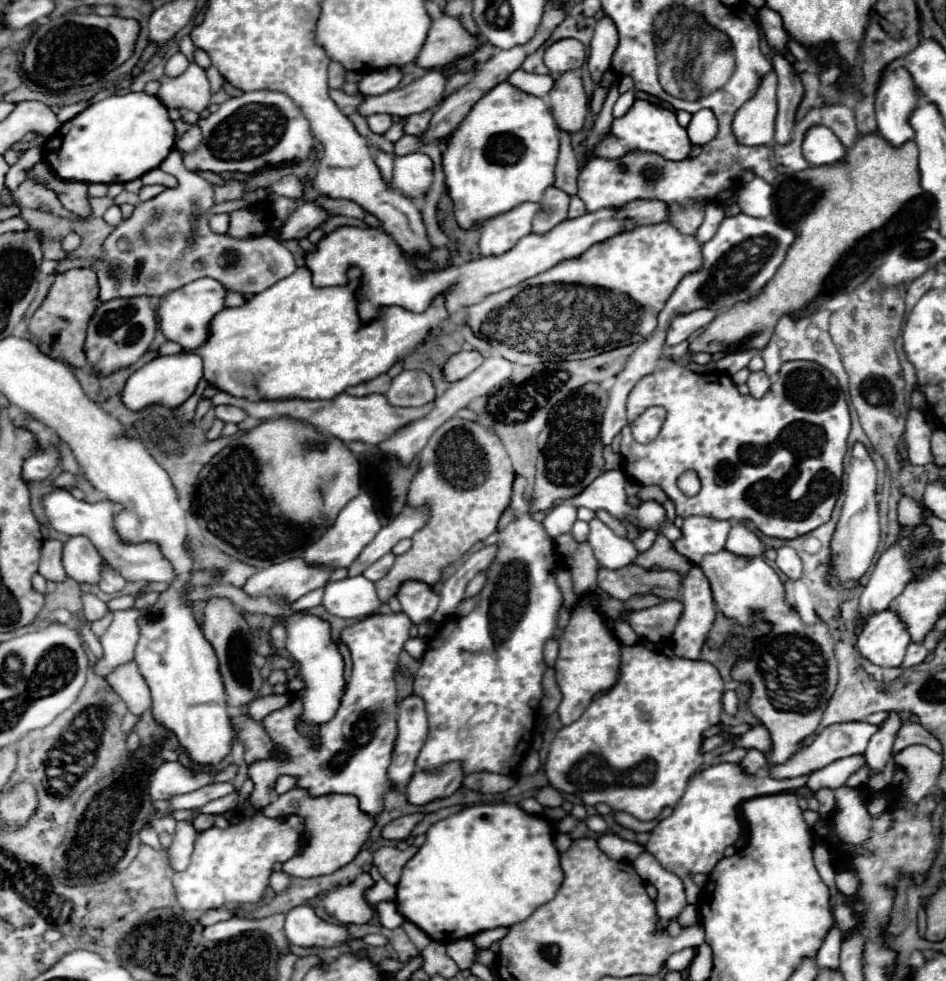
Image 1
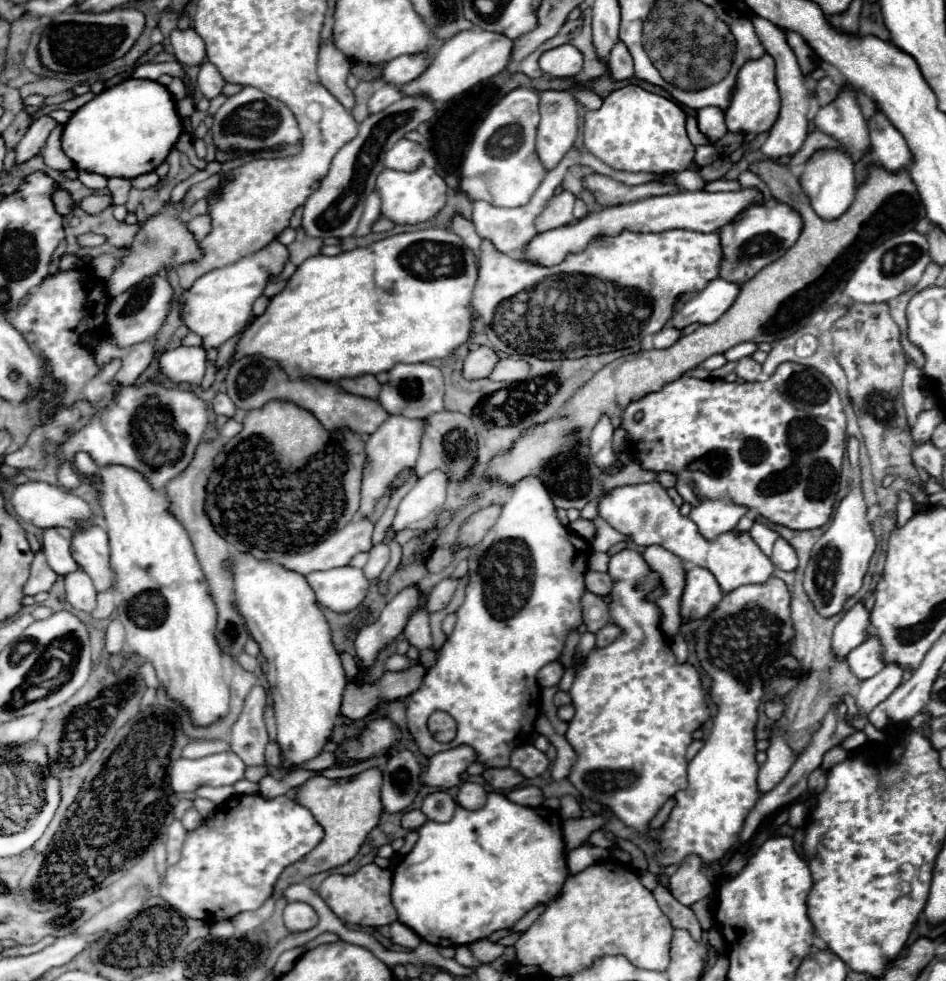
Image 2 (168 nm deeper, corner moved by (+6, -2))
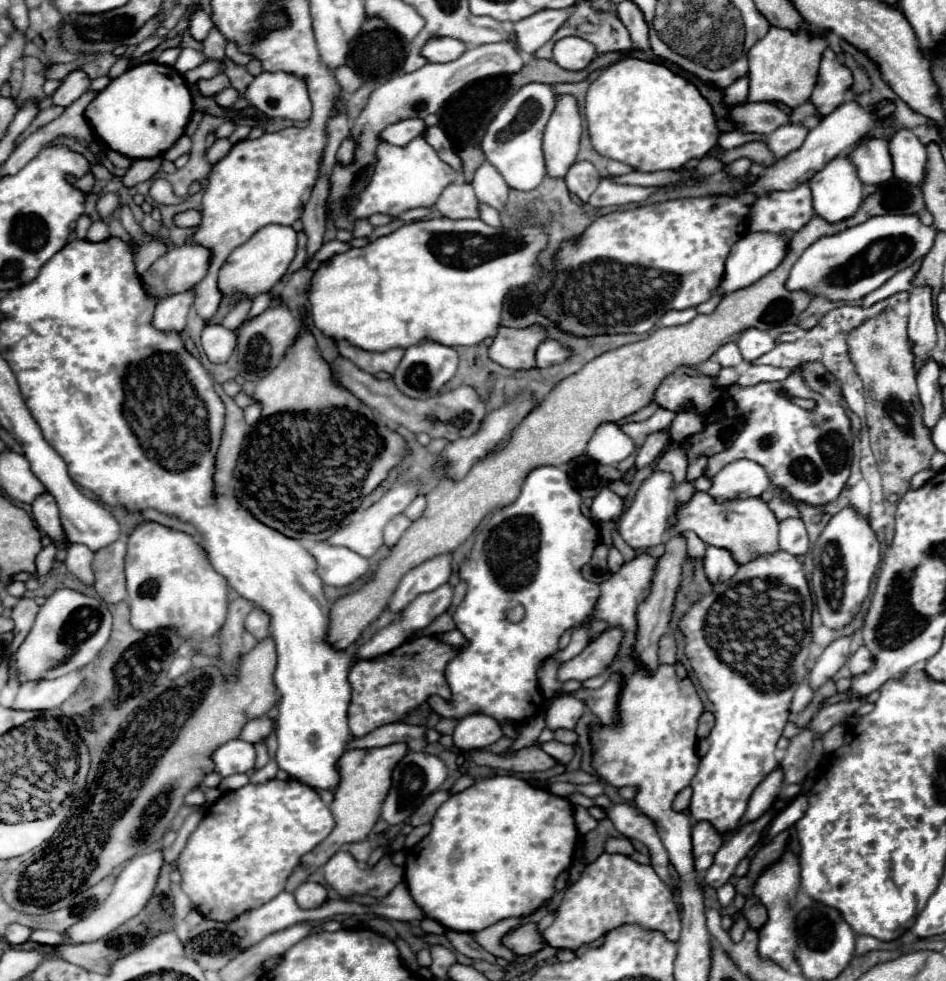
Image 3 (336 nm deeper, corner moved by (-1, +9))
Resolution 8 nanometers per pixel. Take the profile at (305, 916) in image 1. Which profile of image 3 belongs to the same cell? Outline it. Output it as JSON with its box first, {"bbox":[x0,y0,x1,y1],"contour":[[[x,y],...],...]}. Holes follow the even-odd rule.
{"bbox":[293,883,327,909],"contour":[[[303,883],[293,895],[301,909],[317,909],[327,901],[327,891],[319,883]]]}

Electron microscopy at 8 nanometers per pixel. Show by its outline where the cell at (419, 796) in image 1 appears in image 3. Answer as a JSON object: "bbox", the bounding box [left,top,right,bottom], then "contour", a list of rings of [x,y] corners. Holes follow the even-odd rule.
{"bbox":[453,715,503,753],"contour":[[[471,715],[457,723],[453,731],[453,745],[467,753],[471,749],[485,749],[503,735],[499,723],[487,715]]]}

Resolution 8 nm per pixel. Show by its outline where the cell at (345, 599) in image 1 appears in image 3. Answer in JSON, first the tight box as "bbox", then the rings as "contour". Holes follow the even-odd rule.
{"bbox":[311,541,369,587],"contour":[[[323,541],[311,547],[311,555],[317,561],[317,571],[323,583],[331,587],[347,587],[359,581],[369,569],[369,561],[365,557],[359,557],[357,553],[351,553],[343,547],[327,545]]]}

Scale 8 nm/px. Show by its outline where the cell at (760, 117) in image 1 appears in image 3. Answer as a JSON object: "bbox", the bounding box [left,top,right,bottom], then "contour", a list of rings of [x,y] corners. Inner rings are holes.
{"bbox":[747,27,827,107],"contour":[[[771,27],[769,33],[759,39],[751,51],[749,51],[749,95],[747,101],[749,103],[761,103],[761,101],[769,101],[769,103],[783,103],[787,107],[799,107],[803,105],[815,85],[815,77],[817,77],[817,67],[819,67],[819,59],[823,49],[827,47],[827,39],[819,39],[819,37],[809,37],[809,29],[807,33],[801,31],[799,35],[793,35],[787,29],[775,29]]]}

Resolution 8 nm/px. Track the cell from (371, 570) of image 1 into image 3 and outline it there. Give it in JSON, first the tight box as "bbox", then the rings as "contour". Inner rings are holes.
{"bbox":[385,515,411,549],"contour":[[[399,515],[399,517],[393,517],[387,527],[385,527],[385,545],[391,549],[395,547],[395,543],[399,541],[399,537],[403,535],[403,531],[411,525],[411,521],[405,517],[405,515]]]}

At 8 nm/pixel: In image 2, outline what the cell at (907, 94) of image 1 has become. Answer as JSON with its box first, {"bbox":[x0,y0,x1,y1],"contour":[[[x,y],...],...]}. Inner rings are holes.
{"bbox":[868,112,912,172],"contour":[[[876,112],[870,118],[868,128],[870,128],[870,144],[876,154],[876,162],[884,170],[898,172],[898,170],[904,170],[910,166],[912,152],[904,140],[904,136],[900,136],[900,132],[896,132],[896,128],[890,124],[890,120],[882,112]]]}

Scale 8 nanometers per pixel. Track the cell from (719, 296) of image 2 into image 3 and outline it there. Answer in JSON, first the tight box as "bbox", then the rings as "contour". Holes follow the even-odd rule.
{"bbox":[717,233,787,295],"contour":[[[749,233],[745,237],[741,237],[733,247],[731,253],[725,261],[725,273],[721,277],[721,283],[717,287],[719,295],[729,295],[733,291],[739,291],[743,287],[753,285],[757,279],[761,279],[765,273],[773,271],[785,257],[787,251],[787,241],[781,235],[773,235],[773,233]]]}

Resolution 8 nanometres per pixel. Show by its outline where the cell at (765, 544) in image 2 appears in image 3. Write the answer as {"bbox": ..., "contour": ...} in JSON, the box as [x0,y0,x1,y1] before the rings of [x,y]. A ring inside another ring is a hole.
{"bbox":[769,495,799,521],"contour":[[[779,495],[769,501],[769,509],[775,513],[777,521],[783,521],[783,519],[789,519],[789,517],[799,517],[799,511],[797,511],[795,503],[785,501],[785,499],[781,499]]]}

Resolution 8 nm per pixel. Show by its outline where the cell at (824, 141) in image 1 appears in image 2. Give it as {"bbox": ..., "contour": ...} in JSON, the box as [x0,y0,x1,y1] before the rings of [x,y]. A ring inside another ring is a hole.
{"bbox":[800,150,856,220],"contour":[[[824,150],[816,152],[812,156],[800,176],[800,186],[806,192],[812,210],[822,218],[822,220],[836,220],[840,218],[852,204],[854,194],[856,194],[856,178],[854,178],[854,162],[846,152],[840,150]]]}

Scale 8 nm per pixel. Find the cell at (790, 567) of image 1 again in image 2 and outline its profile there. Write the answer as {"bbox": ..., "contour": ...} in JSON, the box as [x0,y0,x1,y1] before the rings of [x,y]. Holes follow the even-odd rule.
{"bbox":[772,538,798,570],"contour":[[[778,538],[776,544],[774,544],[774,552],[772,552],[772,562],[776,568],[780,570],[796,570],[798,566],[798,556],[796,556],[796,550],[784,540],[784,538]]]}

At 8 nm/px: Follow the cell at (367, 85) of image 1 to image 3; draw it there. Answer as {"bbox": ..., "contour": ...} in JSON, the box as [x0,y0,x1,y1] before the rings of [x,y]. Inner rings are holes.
{"bbox":[419,37,467,63],"contour":[[[433,37],[419,49],[419,55],[429,63],[449,63],[463,55],[465,49],[467,45],[463,41],[455,41],[451,37]]]}

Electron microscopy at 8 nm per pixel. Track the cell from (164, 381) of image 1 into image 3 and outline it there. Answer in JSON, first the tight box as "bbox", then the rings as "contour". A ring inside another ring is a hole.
{"bbox":[201,325,235,363],"contour":[[[209,325],[201,333],[201,349],[211,363],[225,363],[235,349],[235,333],[221,325]]]}

